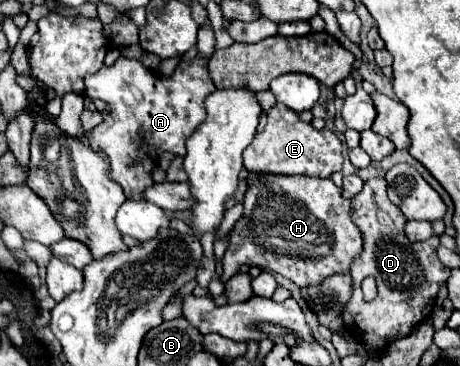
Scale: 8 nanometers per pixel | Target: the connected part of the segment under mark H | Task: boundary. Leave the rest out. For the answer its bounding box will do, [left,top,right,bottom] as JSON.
[222,176,362,288]

